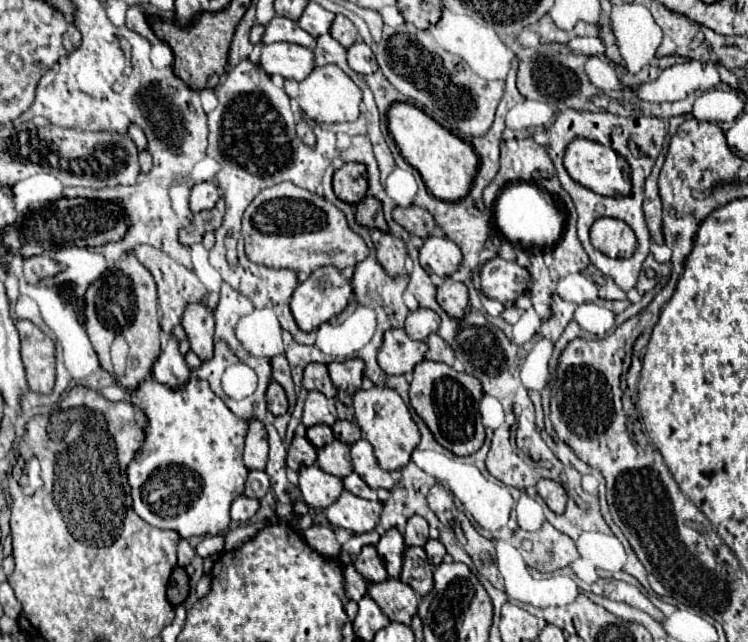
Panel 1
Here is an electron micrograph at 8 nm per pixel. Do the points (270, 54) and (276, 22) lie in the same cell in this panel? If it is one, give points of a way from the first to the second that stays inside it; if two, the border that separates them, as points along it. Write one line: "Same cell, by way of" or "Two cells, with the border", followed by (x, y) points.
Two cells, with the border (264, 44), (270, 45), (273, 43), (280, 42), (294, 43), (298, 46), (308, 47), (309, 49), (313, 50)

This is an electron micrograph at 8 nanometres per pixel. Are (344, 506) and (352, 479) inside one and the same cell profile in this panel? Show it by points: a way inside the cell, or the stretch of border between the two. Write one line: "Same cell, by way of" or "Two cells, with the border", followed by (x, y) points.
Two cells, with the border (344, 490), (349, 491), (349, 493), (352, 493), (357, 497), (368, 499), (369, 501), (378, 500)

